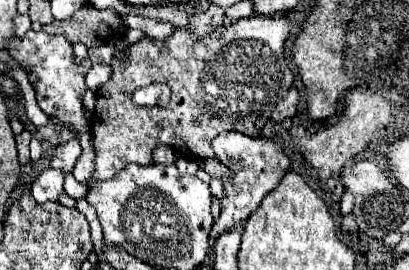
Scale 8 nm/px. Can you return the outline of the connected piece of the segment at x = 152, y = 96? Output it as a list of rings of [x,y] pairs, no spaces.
[[[160,83],[152,87],[142,87],[134,93],[132,99],[136,105],[166,105],[170,101],[170,87]]]

